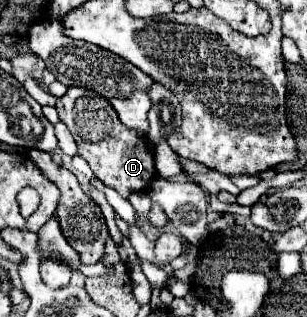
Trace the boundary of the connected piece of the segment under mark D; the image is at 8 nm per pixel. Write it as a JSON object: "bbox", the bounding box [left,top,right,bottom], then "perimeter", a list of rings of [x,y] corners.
{"bbox":[56,87,156,199],"perimeter":[[[68,87],[68,91],[58,97],[56,109],[78,145],[78,155],[88,161],[90,169],[102,183],[116,189],[124,199],[148,187],[156,175],[154,153],[142,133],[122,125],[116,109],[104,97],[90,89]]]}

